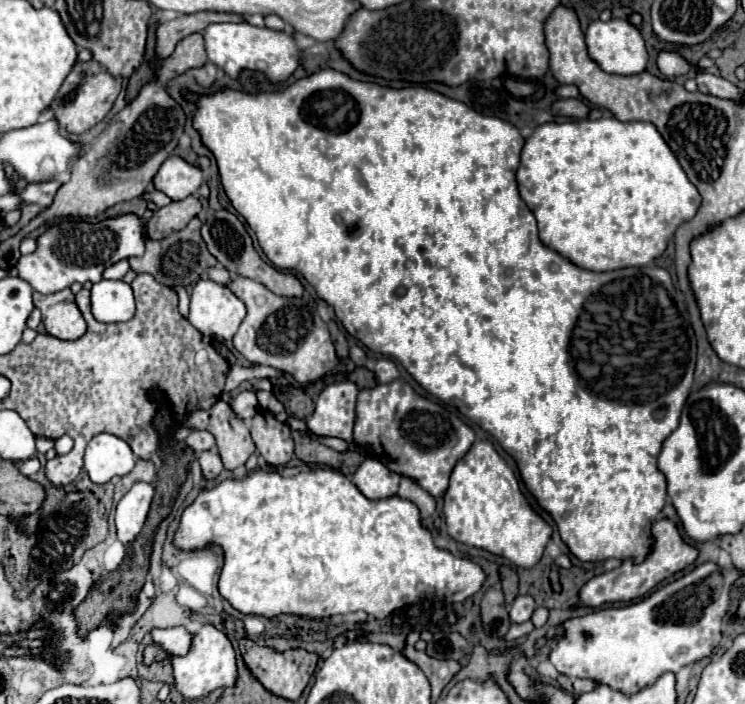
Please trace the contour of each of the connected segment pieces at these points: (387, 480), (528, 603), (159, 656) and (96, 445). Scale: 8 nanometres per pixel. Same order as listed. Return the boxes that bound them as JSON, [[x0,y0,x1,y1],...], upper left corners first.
[[352,457,400,499],[510,595,536,623],[144,643,170,663],[84,433,136,485]]

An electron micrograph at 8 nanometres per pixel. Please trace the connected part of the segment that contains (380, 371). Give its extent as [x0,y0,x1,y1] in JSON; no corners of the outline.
[374,357,398,383]

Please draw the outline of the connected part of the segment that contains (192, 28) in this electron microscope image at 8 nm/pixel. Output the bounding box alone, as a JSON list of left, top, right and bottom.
[156,11,244,59]

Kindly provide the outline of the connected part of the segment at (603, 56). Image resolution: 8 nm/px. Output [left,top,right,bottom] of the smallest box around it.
[586,19,648,75]

